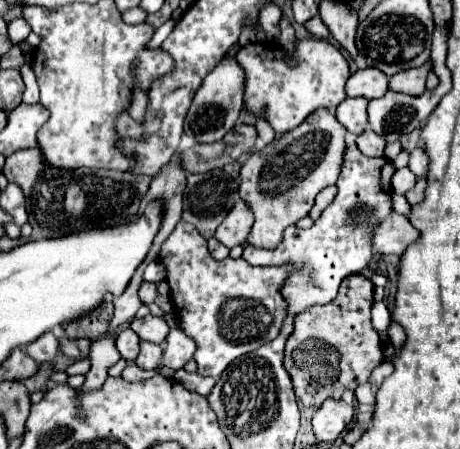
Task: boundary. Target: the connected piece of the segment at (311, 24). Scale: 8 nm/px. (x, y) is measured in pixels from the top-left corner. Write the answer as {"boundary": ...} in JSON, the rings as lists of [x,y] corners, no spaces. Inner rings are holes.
{"boundary":[[[314,17],[314,19],[306,21],[304,27],[308,29],[310,35],[314,35],[314,37],[318,37],[318,39],[326,39],[326,37],[330,35],[330,33],[328,33],[328,27],[320,21],[320,17]]]}

